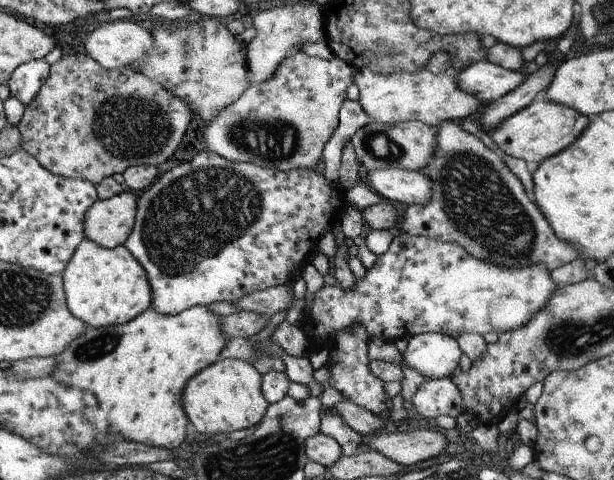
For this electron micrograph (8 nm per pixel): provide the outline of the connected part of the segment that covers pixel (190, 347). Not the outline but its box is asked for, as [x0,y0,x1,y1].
[49,305,229,451]

